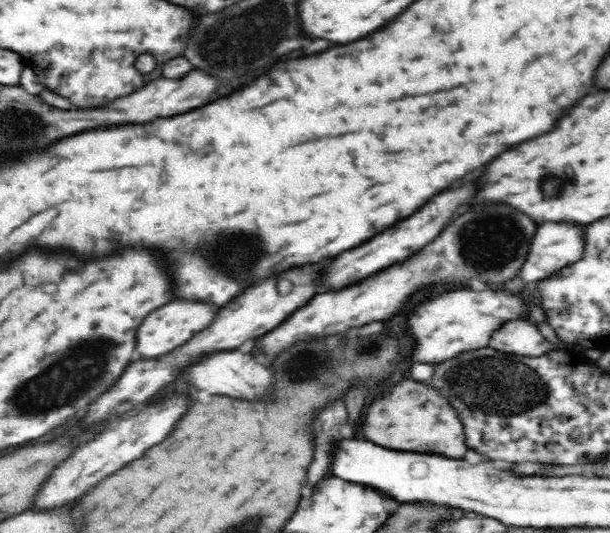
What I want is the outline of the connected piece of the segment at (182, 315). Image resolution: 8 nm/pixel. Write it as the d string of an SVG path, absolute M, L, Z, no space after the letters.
M185 299L171 301L165 307L151 311L143 319L141 327L137 329L137 351L149 359L165 355L173 351L173 347L187 343L197 331L201 331L201 327L207 327L213 321L213 315L215 315L215 309L205 307L205 303L185 303Z

